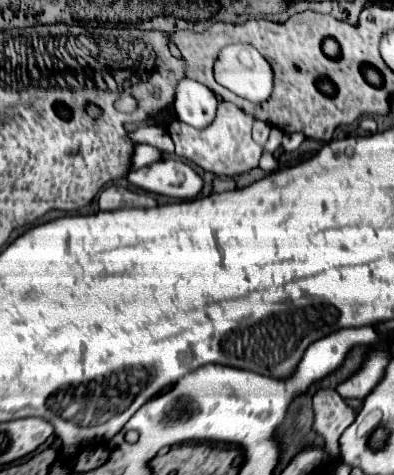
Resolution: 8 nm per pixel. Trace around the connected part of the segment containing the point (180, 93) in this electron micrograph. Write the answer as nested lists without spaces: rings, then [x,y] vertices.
[[[181,80],[177,84],[177,94],[173,104],[177,120],[193,128],[207,128],[215,118],[217,106],[217,98],[207,86],[195,80]]]

